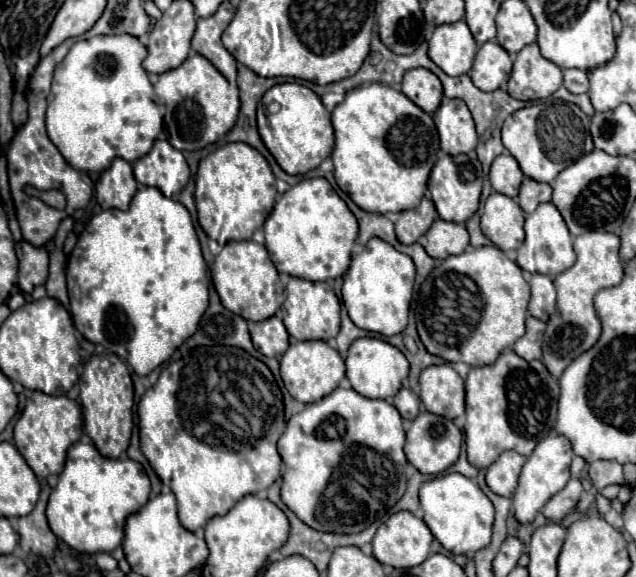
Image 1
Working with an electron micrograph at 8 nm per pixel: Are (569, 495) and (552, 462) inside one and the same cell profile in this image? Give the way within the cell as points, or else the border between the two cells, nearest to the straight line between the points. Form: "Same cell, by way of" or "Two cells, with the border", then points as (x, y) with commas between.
Two cells, with the border (542, 512), (542, 508), (547, 504), (547, 501), (561, 491), (572, 476)

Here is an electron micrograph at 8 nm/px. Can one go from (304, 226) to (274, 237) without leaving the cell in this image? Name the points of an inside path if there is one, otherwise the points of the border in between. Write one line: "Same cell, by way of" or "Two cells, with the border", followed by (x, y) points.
Same cell, by way of (288, 228)

